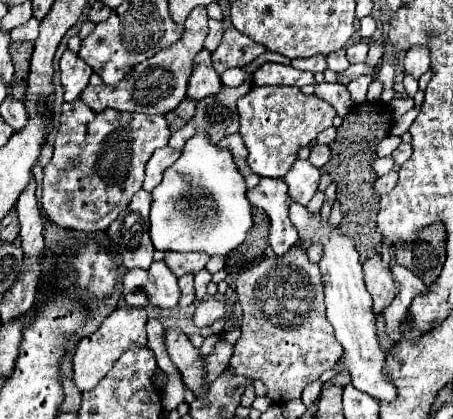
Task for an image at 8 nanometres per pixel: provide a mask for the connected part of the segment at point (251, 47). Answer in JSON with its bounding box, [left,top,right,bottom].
[212,16,266,76]

